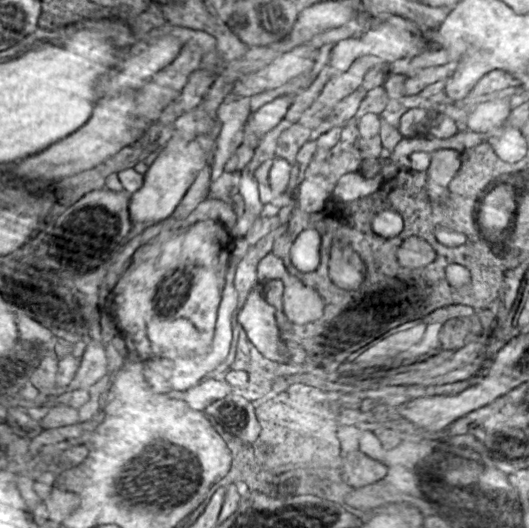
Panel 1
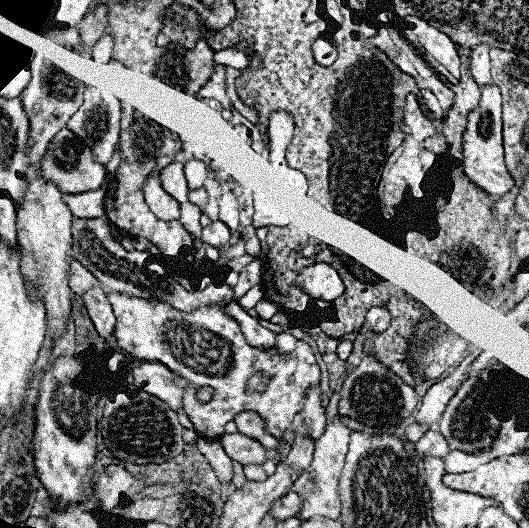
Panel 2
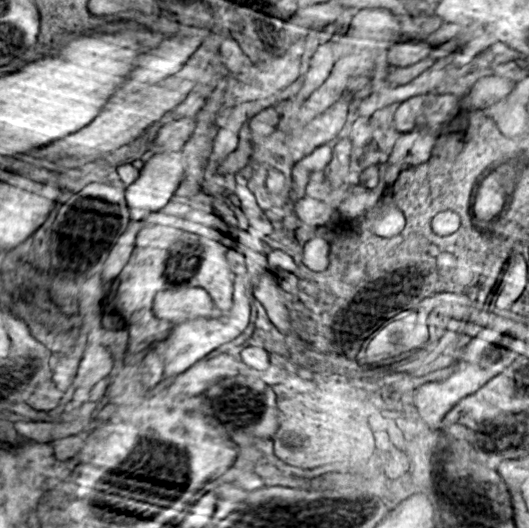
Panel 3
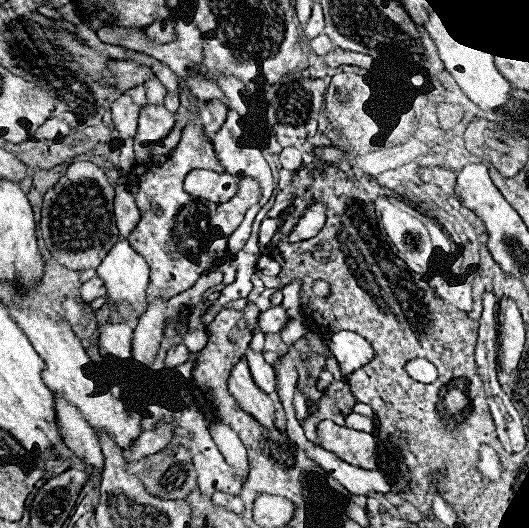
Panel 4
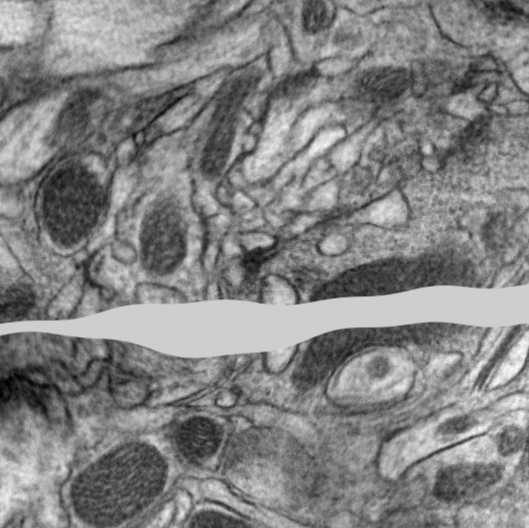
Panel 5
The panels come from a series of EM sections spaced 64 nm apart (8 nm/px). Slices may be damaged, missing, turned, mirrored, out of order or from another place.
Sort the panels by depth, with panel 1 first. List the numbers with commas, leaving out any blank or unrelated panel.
1, 3, 4, 5, 2

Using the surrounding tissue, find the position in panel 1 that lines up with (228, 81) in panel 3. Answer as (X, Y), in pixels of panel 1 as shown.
(227, 76)

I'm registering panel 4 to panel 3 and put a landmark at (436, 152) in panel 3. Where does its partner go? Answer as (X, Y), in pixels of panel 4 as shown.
(383, 422)

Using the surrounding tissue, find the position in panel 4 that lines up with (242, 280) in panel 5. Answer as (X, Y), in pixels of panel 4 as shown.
(271, 229)

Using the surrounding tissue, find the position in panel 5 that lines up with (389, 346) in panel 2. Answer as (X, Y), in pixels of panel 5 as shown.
(243, 435)

